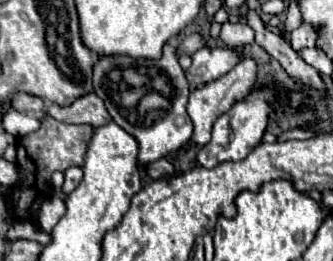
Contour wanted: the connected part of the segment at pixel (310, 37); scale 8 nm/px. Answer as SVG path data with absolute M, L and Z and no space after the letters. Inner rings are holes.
M301 24L297 30L291 32L291 46L293 50L303 50L303 48L313 48L315 46L315 28Z

